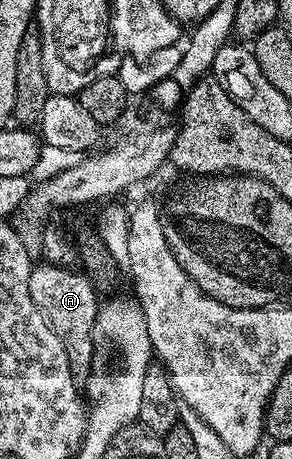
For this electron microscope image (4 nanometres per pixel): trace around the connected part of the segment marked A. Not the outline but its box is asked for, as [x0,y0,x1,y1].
[29,264,99,376]

